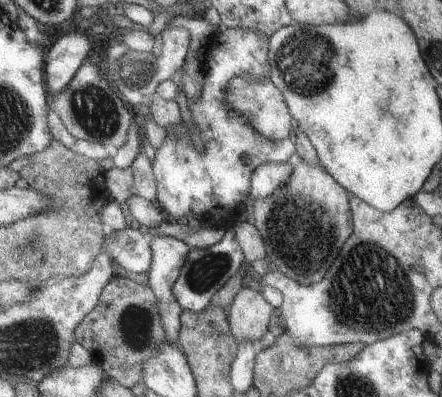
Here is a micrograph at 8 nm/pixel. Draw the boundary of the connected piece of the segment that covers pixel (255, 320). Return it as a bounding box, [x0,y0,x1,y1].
[230,286,272,346]

